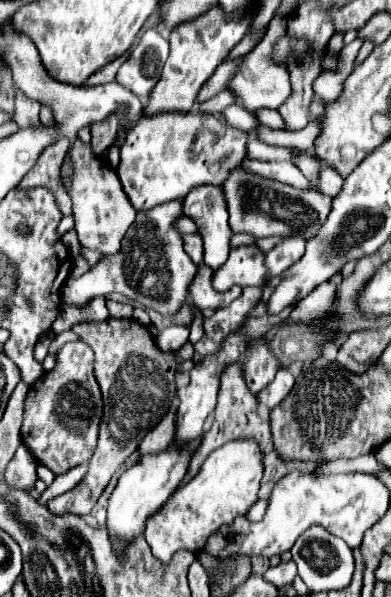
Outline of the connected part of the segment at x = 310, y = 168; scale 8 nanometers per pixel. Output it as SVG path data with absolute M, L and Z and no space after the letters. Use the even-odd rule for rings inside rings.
M304 151L300 153L300 157L298 157L298 163L296 163L298 167L300 167L300 171L306 175L306 177L310 177L310 179L318 179L318 171L322 171L322 167L320 167L320 163L318 163L318 159L314 159L312 155L308 157L308 155L304 155Z

